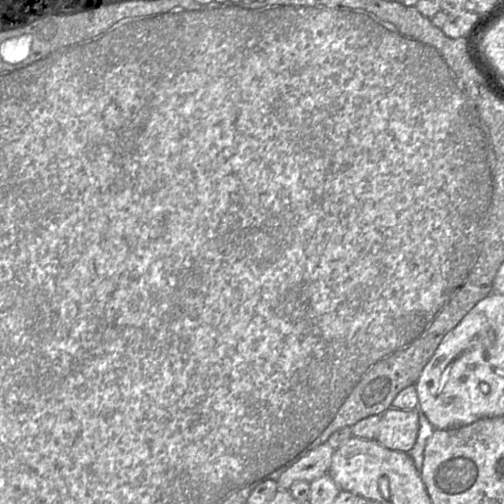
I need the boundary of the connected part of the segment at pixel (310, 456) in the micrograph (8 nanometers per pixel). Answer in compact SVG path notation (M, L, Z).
M321 444L301 457L277 480L279 489L289 489L298 481L311 482L327 474L335 449L327 444Z

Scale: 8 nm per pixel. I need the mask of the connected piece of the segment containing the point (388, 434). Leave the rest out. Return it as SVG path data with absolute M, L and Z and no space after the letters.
M388 409L380 416L377 442L387 449L409 452L419 430L419 410Z

